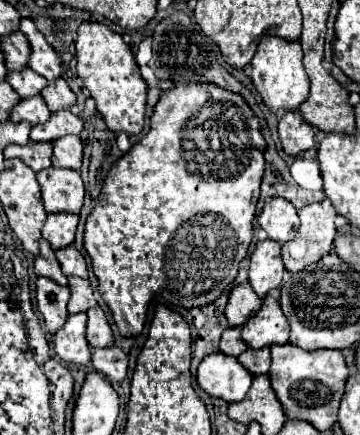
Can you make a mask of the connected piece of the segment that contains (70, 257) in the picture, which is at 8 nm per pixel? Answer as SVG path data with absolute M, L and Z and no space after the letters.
M66 246L60 248L56 252L56 258L62 266L62 272L66 276L80 276L80 278L88 278L88 268L86 268L86 260L84 256L74 248L74 246Z

